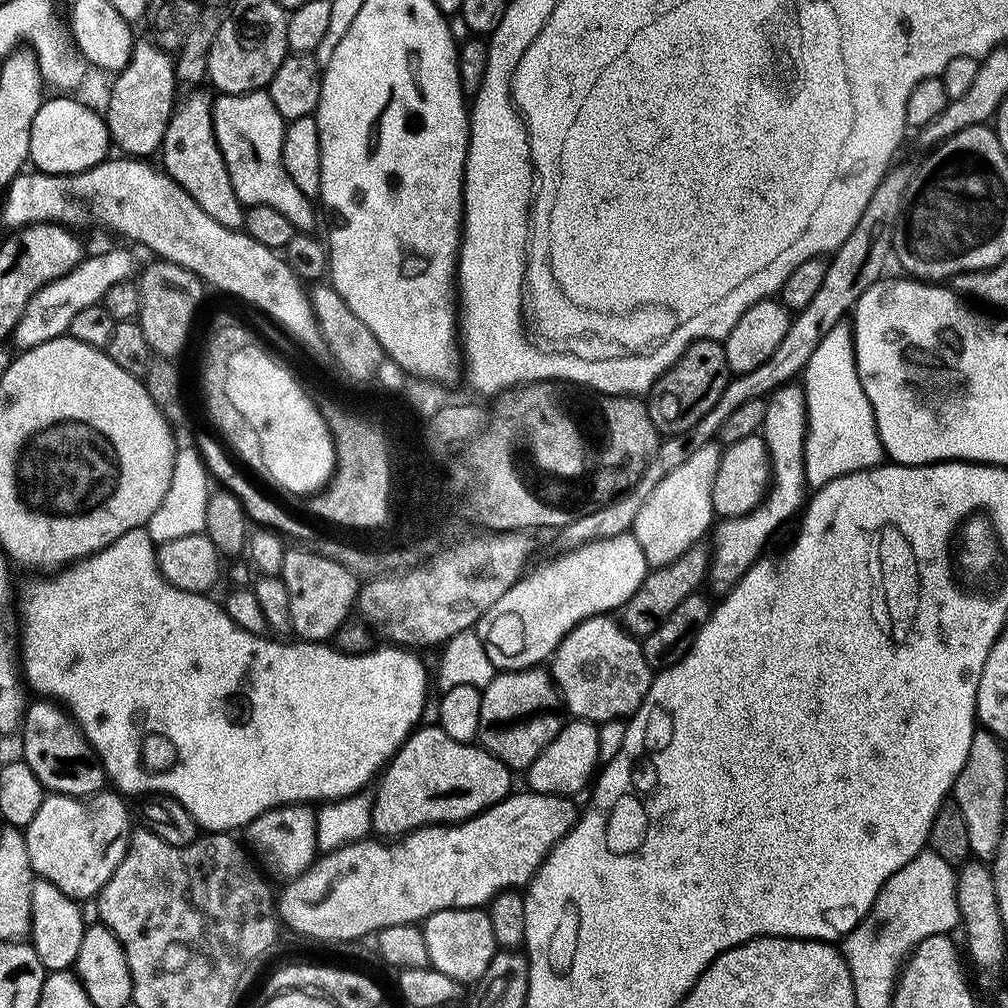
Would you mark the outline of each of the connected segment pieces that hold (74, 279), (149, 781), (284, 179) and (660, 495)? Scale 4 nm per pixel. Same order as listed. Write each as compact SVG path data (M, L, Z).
M112 248L109 252L98 253L97 256L85 255L77 268L42 286L33 294L24 308L22 318L12 331L11 343L16 343L17 349L27 350L47 340L54 340L57 336L65 335L70 322L74 322L74 318L81 310L86 310L86 306L101 303L116 283L131 281L135 268L136 264L132 261L131 254L124 248Z
M135 528L93 556L85 556L51 574L41 575L44 576L41 580L30 581L18 592L18 660L22 665L23 683L32 692L36 691L37 697L55 700L72 713L72 719L84 731L84 737L100 757L104 775L111 787L129 797L139 792L173 796L182 802L182 806L186 806L186 810L190 810L201 829L225 834L236 830L232 828L243 829L263 812L284 804L340 800L367 789L367 784L373 783L386 761L399 751L421 723L419 720L424 712L424 699L428 696L428 672L416 657L419 655L400 646L376 646L370 652L357 654L342 652L328 642L283 644L280 638L268 640L267 635L248 633L231 620L219 603L216 605L211 600L211 595L178 590L178 586L166 582L156 561L156 550L157 545L147 531Z
M267 91L247 92L241 96L215 97L212 105L216 141L224 155L224 161L234 186L234 194L241 204L274 206L286 214L299 231L312 232L316 224L316 208L313 201L294 184L282 162L282 142L286 122L268 97Z
M719 443L703 444L682 462L675 470L670 470L658 486L654 486L654 494L642 502L642 510L632 523L630 535L642 546L642 554L646 554L649 565L659 566L674 562L686 550L701 543L700 540L709 535L714 524L712 511L712 487L714 474L718 474L718 462L722 448Z

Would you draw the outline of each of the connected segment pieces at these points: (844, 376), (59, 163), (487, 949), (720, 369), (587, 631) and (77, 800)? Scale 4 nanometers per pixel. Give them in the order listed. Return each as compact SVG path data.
M851 323L836 324L834 330L829 330L826 338L818 342L818 350L810 354L810 362L804 367L802 387L808 407L804 465L809 489L821 488L834 478L851 472L865 472L868 468L877 467L885 459L874 410L858 378Z
M56 94L40 105L34 122L30 125L30 150L28 158L37 172L48 172L52 176L73 176L101 164L109 155L110 137L108 126L99 111L87 108L80 100L71 100L71 95Z
M447 908L430 914L428 919L423 921L422 927L429 965L461 982L479 980L486 966L490 966L490 958L498 950L496 939L490 930L488 913L480 908Z
M695 340L684 353L654 382L646 399L649 402L650 419L661 437L684 434L710 411L718 402L722 390L726 390L730 373L726 362L726 350L718 340Z
M608 614L591 616L574 626L562 638L550 657L551 682L559 699L568 707L568 716L577 720L603 722L631 718L642 706L654 679L654 670L644 657L644 645L633 636L619 619Z
M112 790L97 792L94 796L45 795L38 812L28 826L23 829L26 850L30 850L30 866L41 880L49 880L62 894L71 896L77 902L88 902L99 896L106 882L118 870L118 862L128 849L128 839L132 837L134 823L128 817L125 797Z

